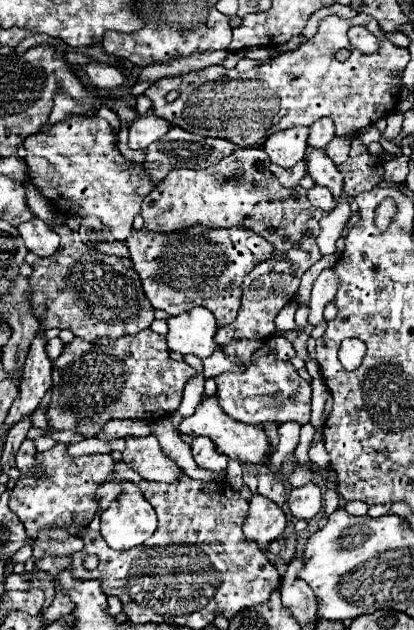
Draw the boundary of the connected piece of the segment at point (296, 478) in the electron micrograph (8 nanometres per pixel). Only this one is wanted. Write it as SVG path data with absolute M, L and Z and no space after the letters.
M299 465L299 467L295 467L295 471L289 475L289 485L291 485L291 489L297 489L297 487L303 487L305 483L309 483L313 477L313 471L311 469L307 469L307 467L303 467L303 465Z

